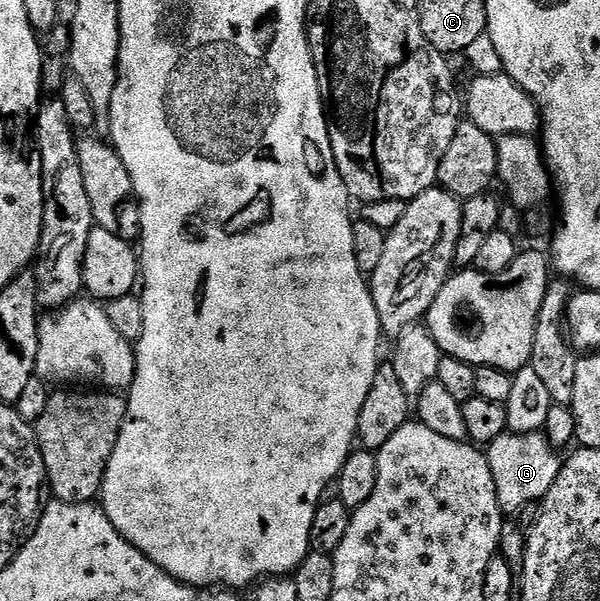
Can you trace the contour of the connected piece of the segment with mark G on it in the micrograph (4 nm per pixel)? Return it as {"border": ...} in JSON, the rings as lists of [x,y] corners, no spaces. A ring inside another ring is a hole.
{"border":[[[503,432],[491,444],[486,445],[485,455],[493,482],[497,490],[499,508],[505,514],[519,514],[524,508],[538,505],[549,486],[557,482],[561,467],[561,456],[557,449],[547,440],[543,432]]]}

